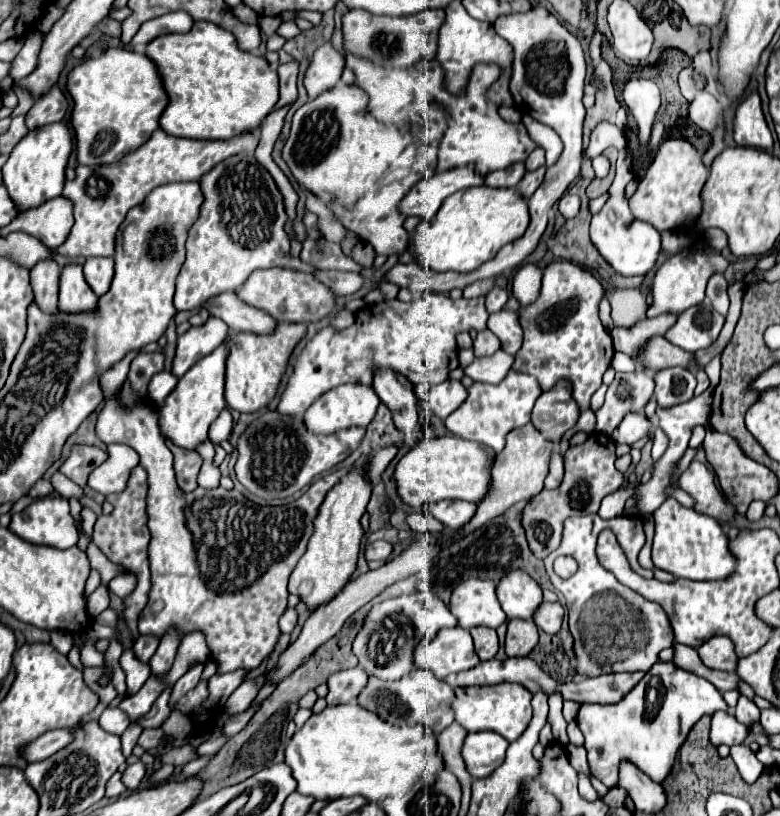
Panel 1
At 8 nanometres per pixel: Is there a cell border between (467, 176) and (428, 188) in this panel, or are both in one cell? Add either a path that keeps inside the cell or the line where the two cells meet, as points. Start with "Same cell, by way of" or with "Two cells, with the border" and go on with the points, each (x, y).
Same cell, by way of (458, 177)

